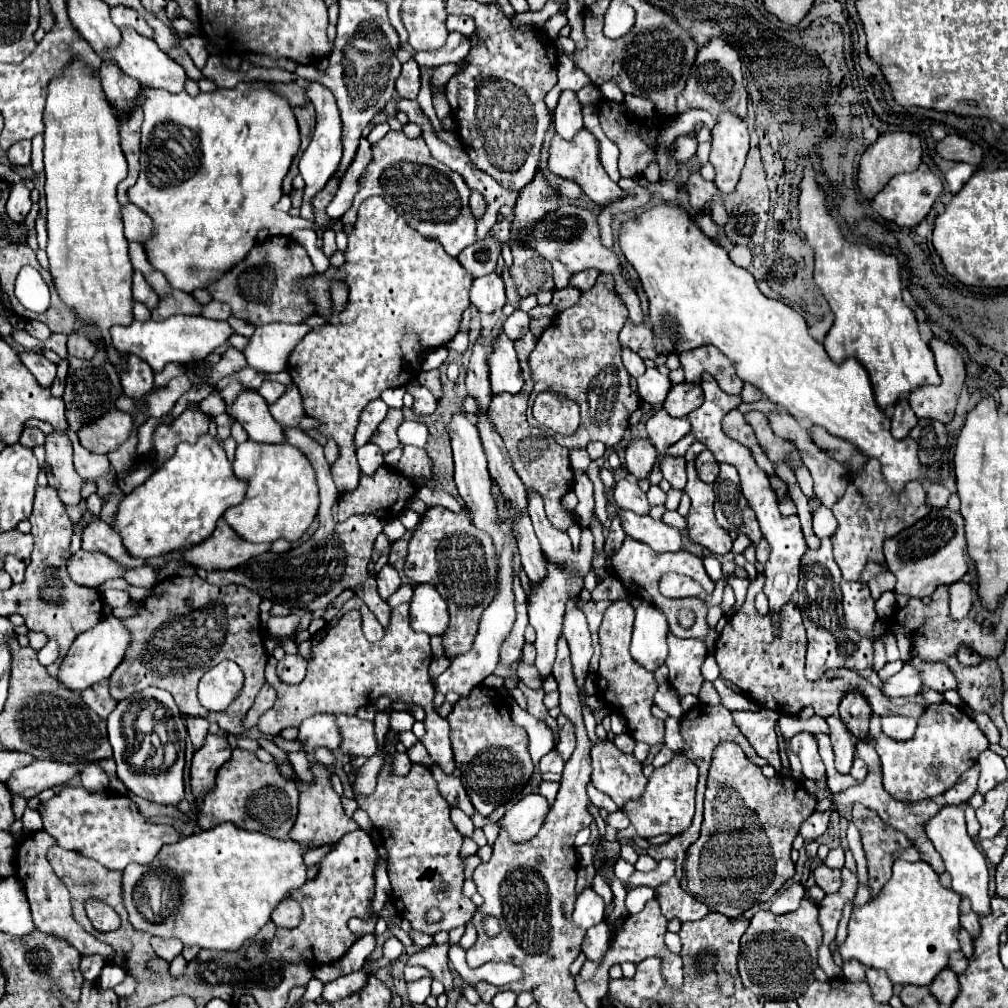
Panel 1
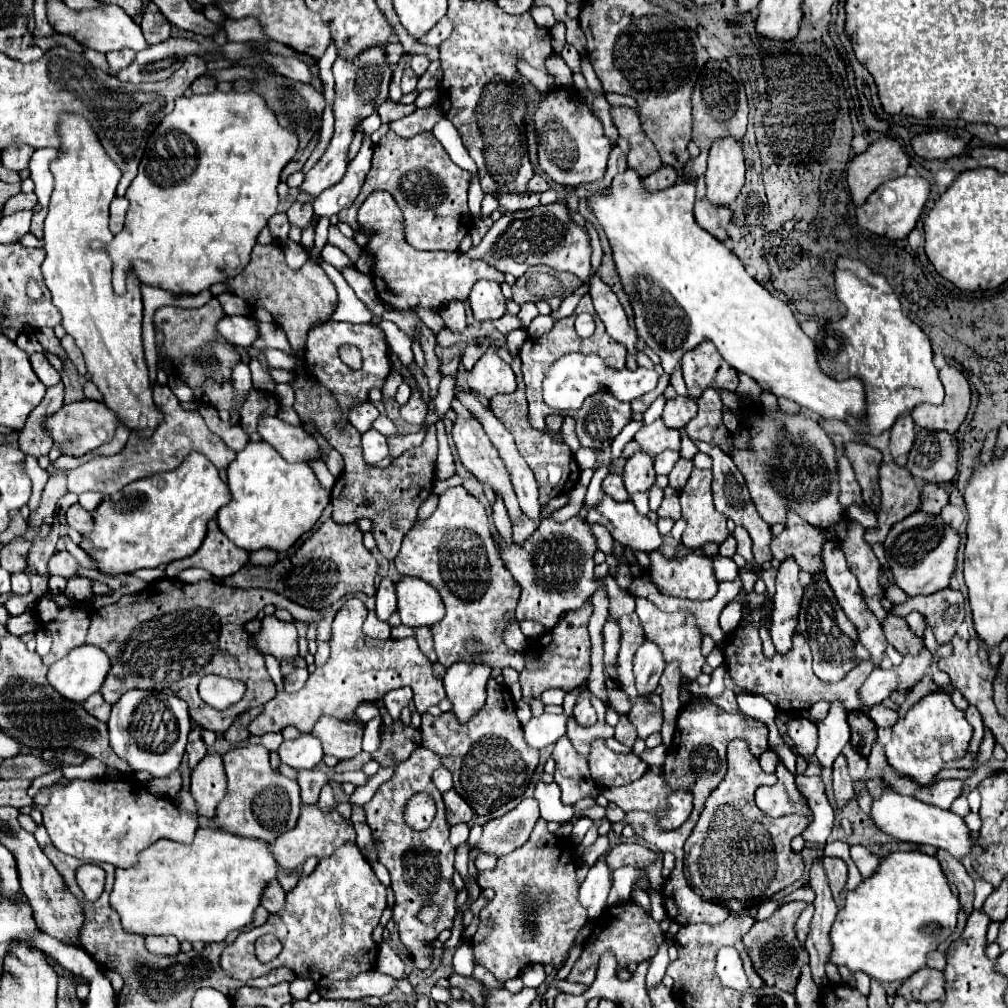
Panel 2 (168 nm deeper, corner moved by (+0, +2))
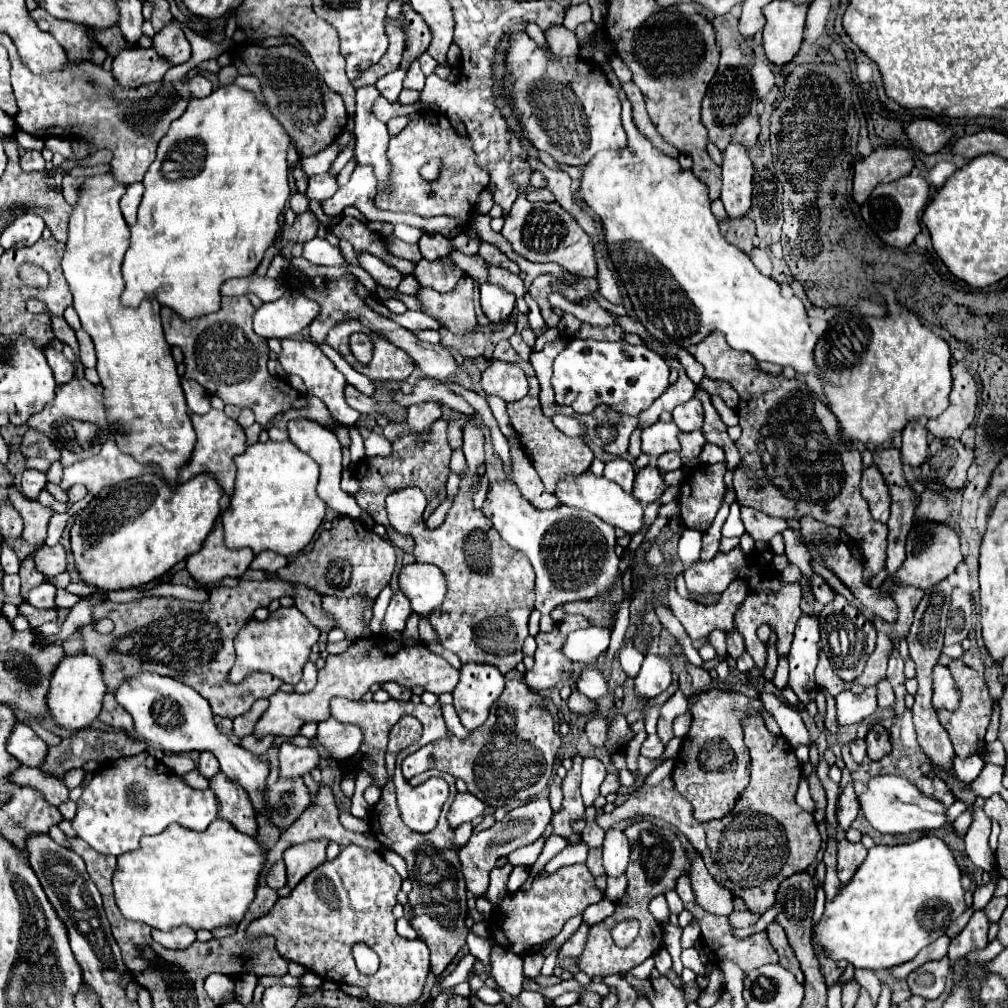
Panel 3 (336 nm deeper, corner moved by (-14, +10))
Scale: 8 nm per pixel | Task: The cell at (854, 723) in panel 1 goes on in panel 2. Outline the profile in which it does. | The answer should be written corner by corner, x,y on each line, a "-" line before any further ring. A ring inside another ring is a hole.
851,711
847,715
847,723
851,727
851,745
855,747
855,751
867,757
871,751
871,745
877,739
877,727
873,725
873,721
869,721
867,715
857,711

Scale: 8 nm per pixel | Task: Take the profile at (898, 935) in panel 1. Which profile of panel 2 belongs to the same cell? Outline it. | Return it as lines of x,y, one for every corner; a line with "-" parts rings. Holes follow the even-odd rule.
895,851
881,857
879,867
867,879
863,879
853,891
845,897
845,907
839,909
837,919
831,927
831,957
833,965
845,965
851,973
863,971
869,977
889,983
889,981
905,981
917,969
925,967
925,955
935,951
939,943
943,943
953,931
957,923
959,901
953,897
947,877
939,865
939,861
921,851

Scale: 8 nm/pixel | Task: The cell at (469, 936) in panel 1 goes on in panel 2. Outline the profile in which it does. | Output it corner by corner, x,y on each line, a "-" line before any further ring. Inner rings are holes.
461,943
455,951
455,957
453,957
453,967
455,967
455,973
459,975
471,975
473,969
475,969
475,959
471,955
471,945
469,943

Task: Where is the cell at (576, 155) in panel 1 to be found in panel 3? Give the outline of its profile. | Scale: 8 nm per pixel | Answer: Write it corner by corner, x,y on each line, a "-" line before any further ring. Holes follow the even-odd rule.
513,31
507,55
505,93
513,97
525,137
563,165
587,165
599,151
625,149
627,137
621,125
621,103
597,63
581,57
549,59
525,31

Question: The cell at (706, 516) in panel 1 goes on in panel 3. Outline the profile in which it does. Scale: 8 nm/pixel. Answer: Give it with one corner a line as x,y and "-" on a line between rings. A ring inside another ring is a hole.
725,463
699,465
681,485
681,519
685,527
705,533
725,499

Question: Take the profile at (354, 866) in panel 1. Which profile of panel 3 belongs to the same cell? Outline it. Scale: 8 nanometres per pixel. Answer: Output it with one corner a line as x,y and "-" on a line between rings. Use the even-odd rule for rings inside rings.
351,843
345,849
341,849
337,859
325,861
319,867
315,867
291,891
291,895
281,897
267,915
251,921
251,925
247,927
247,937
255,939
261,935
273,935
277,939
275,949
281,957
307,967
309,971
319,975
323,981
335,981
339,985
347,983
347,985
363,987
367,991
369,999
375,1003
387,1003
387,1005
395,1005
395,1007
411,1005
413,1001
419,999
423,983
429,973
429,949
425,943
415,945
417,941
407,941
397,935
395,917
391,911
397,905
399,891
401,891
401,877
397,875
397,871
389,863
385,863
385,859
377,851
371,851
361,845
-
357,943
367,945
369,949
373,949
379,955
381,967
375,975
361,975
357,971
355,959
353,959
353,945
357,945

